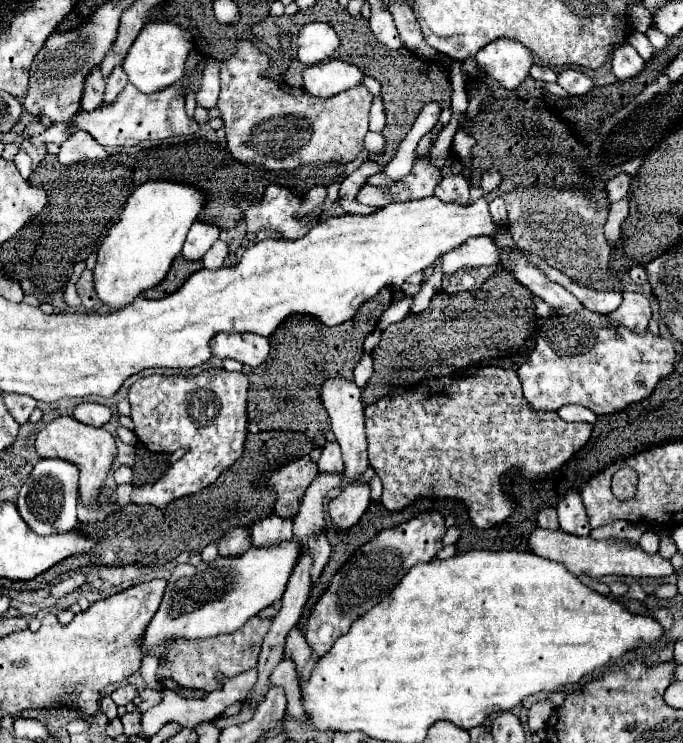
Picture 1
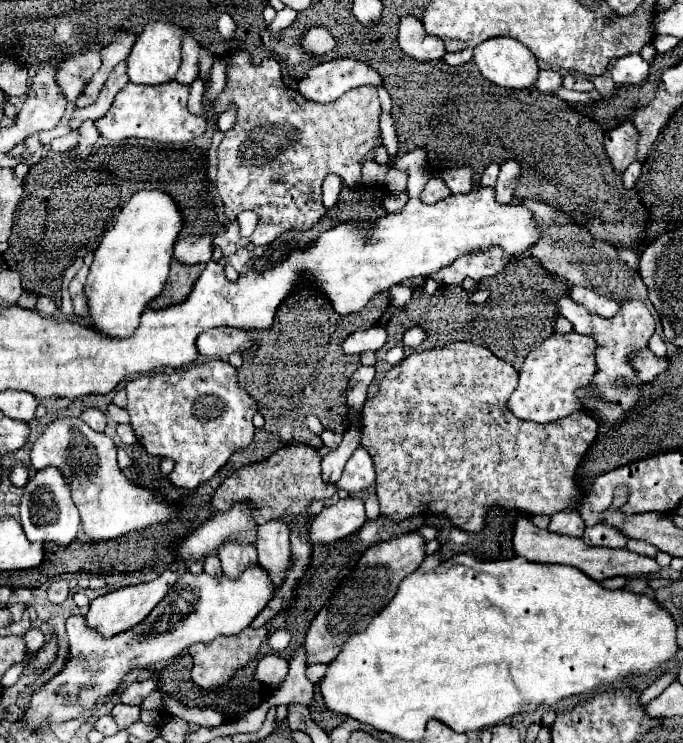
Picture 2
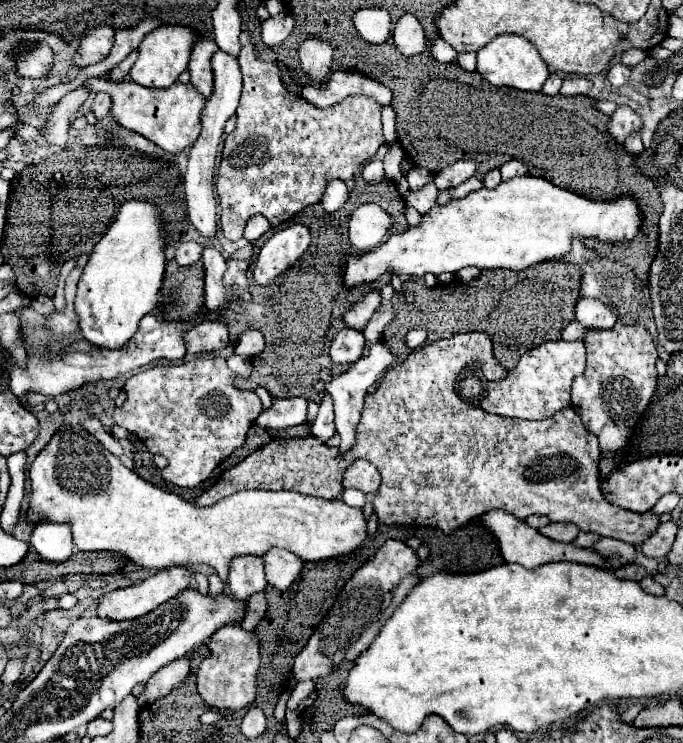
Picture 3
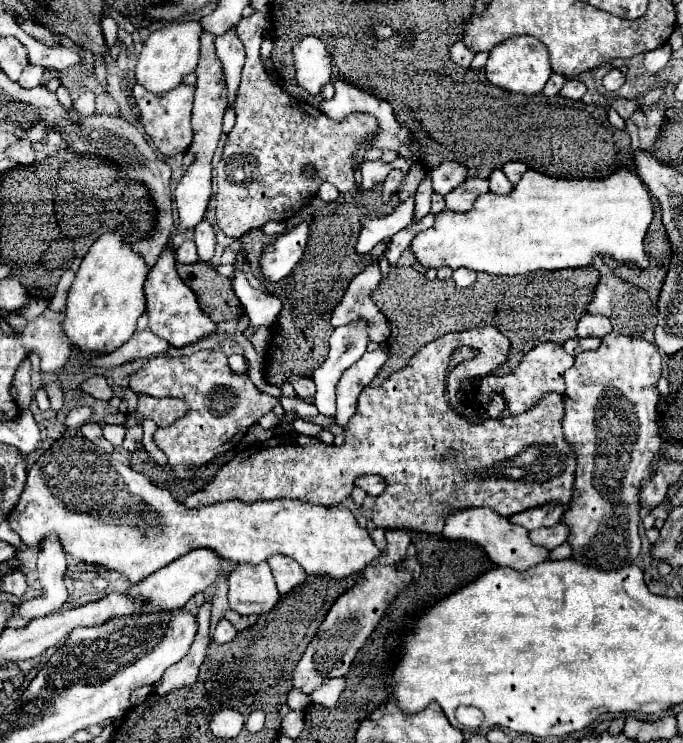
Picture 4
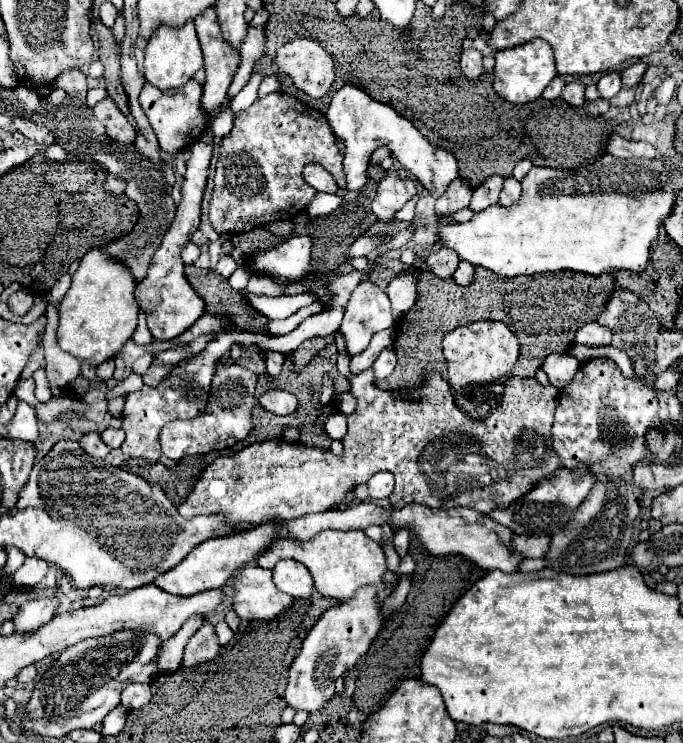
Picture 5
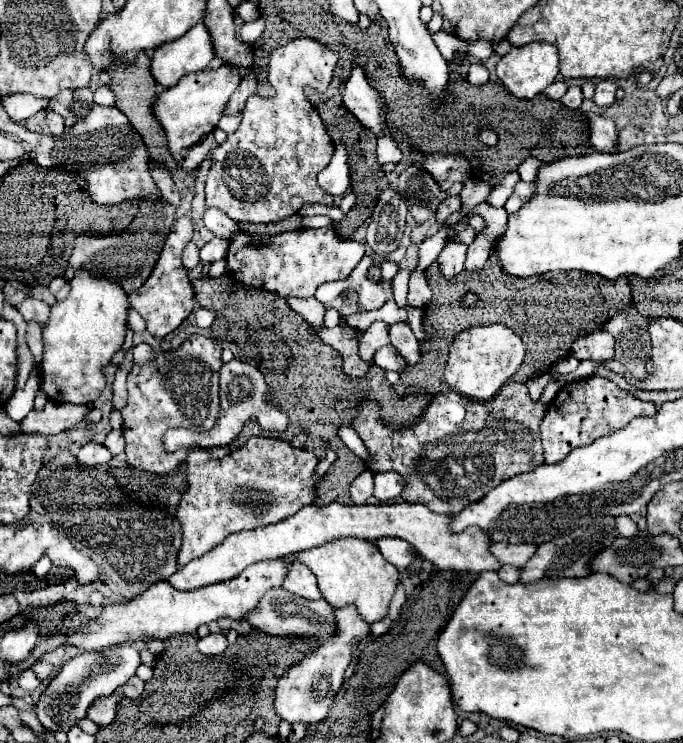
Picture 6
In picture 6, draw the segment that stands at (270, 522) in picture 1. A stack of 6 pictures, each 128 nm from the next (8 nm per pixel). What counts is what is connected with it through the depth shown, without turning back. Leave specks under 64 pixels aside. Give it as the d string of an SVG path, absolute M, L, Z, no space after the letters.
M300 562L292 564L282 588L286 588L288 592L302 596L306 600L320 600L320 590L316 584L316 576L312 576L312 570Z

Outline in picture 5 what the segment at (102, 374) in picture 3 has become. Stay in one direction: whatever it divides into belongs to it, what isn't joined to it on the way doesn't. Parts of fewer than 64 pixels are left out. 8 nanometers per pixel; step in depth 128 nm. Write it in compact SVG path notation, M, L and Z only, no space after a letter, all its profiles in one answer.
M144 312L138 314L138 328L136 328L136 332L134 332L132 338L134 338L138 344L150 344L150 342L152 342L152 334L150 334L150 330L148 330L148 326L146 326Z

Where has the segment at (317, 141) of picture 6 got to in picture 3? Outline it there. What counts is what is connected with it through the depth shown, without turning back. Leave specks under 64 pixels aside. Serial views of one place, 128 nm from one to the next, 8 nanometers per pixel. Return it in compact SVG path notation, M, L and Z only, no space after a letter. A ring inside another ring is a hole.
M240 32L240 70L244 76L244 88L236 110L238 122L232 134L224 140L222 162L216 172L216 192L220 196L220 226L228 240L240 240L248 220L254 214L262 214L272 226L290 220L302 208L320 202L328 180L352 180L356 170L370 160L384 144L380 106L366 96L352 96L332 108L316 108L302 96L288 92L280 80L280 68L276 64L262 62L254 56L254 46L248 32ZM306 38L298 46L298 58L302 70L310 76L314 84L324 84L328 74L334 72L334 52L332 46L320 38Z

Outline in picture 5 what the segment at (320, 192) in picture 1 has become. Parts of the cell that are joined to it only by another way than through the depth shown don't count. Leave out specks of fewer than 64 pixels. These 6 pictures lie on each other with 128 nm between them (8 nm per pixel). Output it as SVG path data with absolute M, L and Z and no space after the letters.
M308 164L304 168L304 180L314 186L318 192L328 192L328 194L338 194L340 186L336 184L336 180L332 178L330 172L326 172L322 166L318 164Z

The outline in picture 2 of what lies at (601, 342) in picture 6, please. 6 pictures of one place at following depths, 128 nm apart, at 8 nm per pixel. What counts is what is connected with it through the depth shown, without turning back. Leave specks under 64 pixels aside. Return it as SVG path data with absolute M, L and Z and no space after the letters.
M572 286L572 288L570 288L570 298L572 298L576 304L588 308L588 312L598 314L598 316L602 316L602 318L612 318L612 316L616 316L616 312L618 312L618 308L620 308L614 300L604 298L604 296L596 294L596 292L592 292L592 290L588 290L588 288L580 288L580 286Z

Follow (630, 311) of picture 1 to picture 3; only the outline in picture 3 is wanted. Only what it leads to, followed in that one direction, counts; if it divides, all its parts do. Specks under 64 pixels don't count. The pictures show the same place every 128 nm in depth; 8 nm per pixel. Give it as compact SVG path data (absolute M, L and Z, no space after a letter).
M616 324L610 330L588 330L584 342L588 344L586 370L572 382L572 408L580 416L584 428L598 436L598 472L600 480L608 480L610 472L618 472L626 464L632 432L656 392L658 350L650 332L640 324Z

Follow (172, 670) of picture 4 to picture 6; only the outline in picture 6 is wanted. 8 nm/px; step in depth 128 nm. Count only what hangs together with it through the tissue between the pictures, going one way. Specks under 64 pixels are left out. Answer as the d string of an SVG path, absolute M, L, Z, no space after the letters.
M212 632L206 638L200 638L198 642L198 650L204 652L206 656L214 656L214 654L222 654L228 648L228 640L224 632Z

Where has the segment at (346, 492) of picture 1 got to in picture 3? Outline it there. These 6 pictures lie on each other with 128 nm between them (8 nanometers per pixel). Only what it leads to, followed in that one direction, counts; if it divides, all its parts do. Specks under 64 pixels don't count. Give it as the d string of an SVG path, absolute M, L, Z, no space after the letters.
M66 424L62 426L54 436L52 440L48 442L48 446L36 456L36 460L30 464L30 470L28 470L28 478L30 478L30 508L26 512L26 520L30 526L36 526L40 524L40 520L56 520L56 522L62 522L62 524L68 524L72 528L72 538L74 538L74 546L80 550L80 552L114 552L114 554L120 554L124 556L126 560L130 560L132 564L140 566L140 568L146 568L146 570L164 570L164 568L170 568L174 564L210 564L216 568L216 574L222 578L222 582L226 582L226 576L228 576L228 564L232 562L232 556L264 556L264 552L268 552L270 548L284 548L284 550L290 550L292 554L300 556L302 562L320 562L320 560L330 560L330 558L340 558L340 556L350 556L352 552L356 552L356 548L360 548L360 544L364 544L364 540L368 538L368 532L366 532L366 520L364 520L364 514L362 510L358 508L352 508L348 504L344 504L342 500L322 500L322 498L312 498L312 496L304 496L304 494L298 494L298 492L264 492L264 490L244 490L244 492L236 492L232 496L226 496L224 500L216 502L214 506L208 506L208 508L198 508L182 498L178 498L176 494L170 494L170 492L164 492L162 488L142 480L140 476L136 476L132 470L128 470L114 454L110 454L94 436L90 436L80 424Z

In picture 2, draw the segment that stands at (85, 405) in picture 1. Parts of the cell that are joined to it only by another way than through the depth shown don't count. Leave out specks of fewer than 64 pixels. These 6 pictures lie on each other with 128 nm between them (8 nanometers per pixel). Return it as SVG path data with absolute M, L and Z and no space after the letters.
M86 408L80 416L80 420L84 420L90 428L94 428L96 432L104 432L104 426L106 426L106 414L102 414L100 410L96 408Z

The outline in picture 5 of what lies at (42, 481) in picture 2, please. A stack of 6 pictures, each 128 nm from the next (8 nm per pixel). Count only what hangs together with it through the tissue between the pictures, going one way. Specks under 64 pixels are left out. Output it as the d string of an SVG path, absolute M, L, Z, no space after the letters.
M54 598L24 602L18 608L18 614L12 618L14 632L16 634L28 634L28 632L34 632L36 628L44 626L48 620L52 620L56 606L58 606L58 602Z

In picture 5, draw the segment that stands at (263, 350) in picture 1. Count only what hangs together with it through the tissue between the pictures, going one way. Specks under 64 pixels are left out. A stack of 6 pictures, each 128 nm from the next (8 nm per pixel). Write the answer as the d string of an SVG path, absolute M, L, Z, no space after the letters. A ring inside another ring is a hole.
M204 10L196 20L196 32L204 52L204 96L202 108L214 118L220 112L220 104L226 96L226 90L240 66L240 52L232 52L232 46L220 36L220 24L216 20L216 10ZM210 128L200 136L196 144L192 144L192 158L188 160L188 170L184 174L182 182L182 202L176 210L176 218L164 236L158 252L154 254L148 276L136 284L134 296L140 306L140 310L146 314L148 328L154 338L158 340L170 340L178 334L182 334L186 328L190 328L204 312L204 300L194 292L194 288L188 284L184 276L184 262L180 260L180 252L186 242L190 242L190 236L198 230L200 224L200 202L202 202L202 192L206 186L206 176L208 176L208 164L212 156L212 132Z

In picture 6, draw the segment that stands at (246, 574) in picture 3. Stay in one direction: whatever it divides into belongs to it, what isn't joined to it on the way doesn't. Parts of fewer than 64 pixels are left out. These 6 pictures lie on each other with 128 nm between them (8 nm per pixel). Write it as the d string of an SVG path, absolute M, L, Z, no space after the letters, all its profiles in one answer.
M272 588L256 606L254 612L248 614L248 622L276 638L284 640L304 640L304 642L314 642L314 644L324 644L332 636L336 636L336 616L334 616L334 606L330 606L326 600L306 600L300 598L284 588Z

